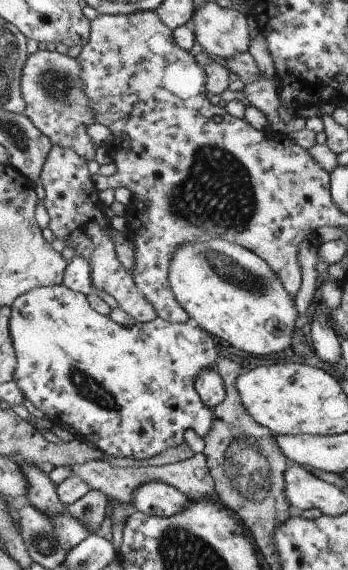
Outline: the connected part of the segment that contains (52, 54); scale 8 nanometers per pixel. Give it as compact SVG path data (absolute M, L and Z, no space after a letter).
M53 48L38 49L35 53L27 56L20 73L20 95L24 101L24 114L40 133L43 133L52 146L70 148L82 159L92 161L96 149L90 137L86 134L86 127L96 123L94 113L88 105L88 97L82 91L82 81L80 81L80 67L75 58L67 57L66 54L57 53Z

